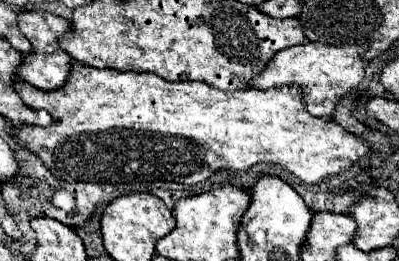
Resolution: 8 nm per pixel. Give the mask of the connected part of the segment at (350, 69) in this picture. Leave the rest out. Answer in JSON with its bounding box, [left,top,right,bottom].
[250,42,368,118]

